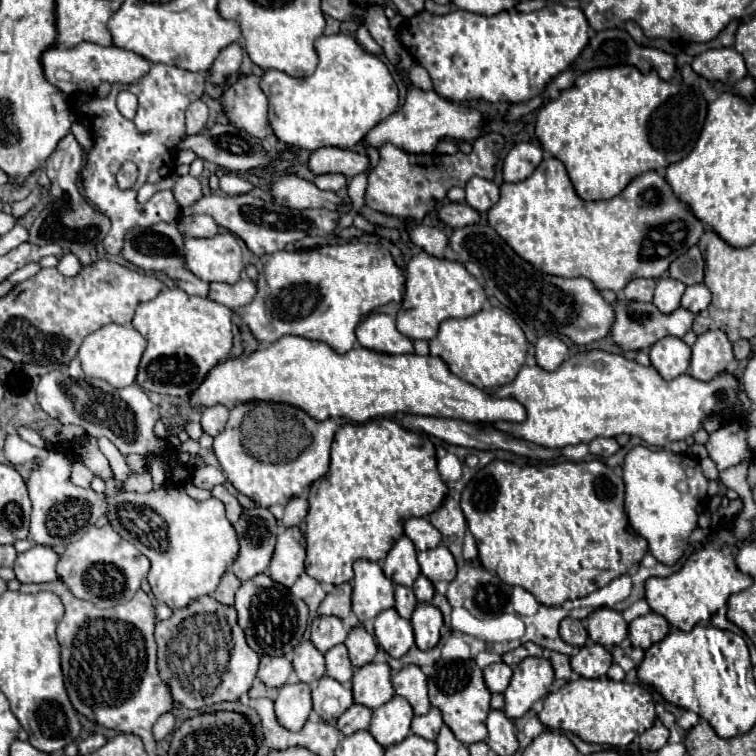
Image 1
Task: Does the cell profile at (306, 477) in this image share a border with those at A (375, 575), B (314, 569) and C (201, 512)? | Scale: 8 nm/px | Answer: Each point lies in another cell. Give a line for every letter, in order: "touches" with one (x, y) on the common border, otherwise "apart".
A: apart
B: touches (330, 460)
C: apart

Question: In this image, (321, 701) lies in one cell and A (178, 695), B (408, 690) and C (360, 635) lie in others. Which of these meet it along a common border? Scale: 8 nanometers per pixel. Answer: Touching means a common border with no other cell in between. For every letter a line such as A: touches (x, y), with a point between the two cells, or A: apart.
A: apart
B: apart
C: apart

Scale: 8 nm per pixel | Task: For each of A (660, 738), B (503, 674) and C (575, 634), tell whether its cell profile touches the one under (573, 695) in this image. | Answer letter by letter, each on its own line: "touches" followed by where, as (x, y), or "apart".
A: touches (647, 729)
B: apart
C: apart

